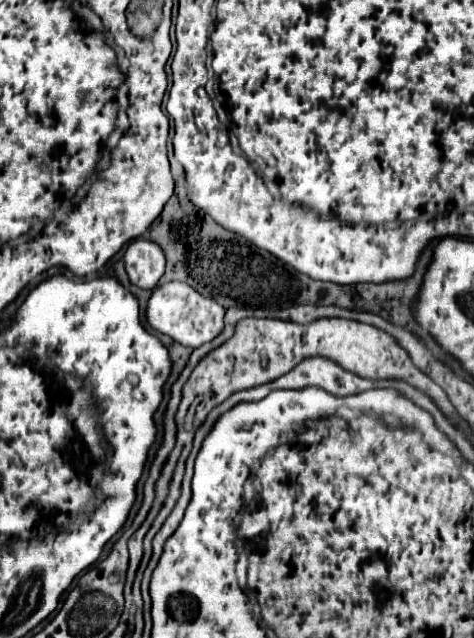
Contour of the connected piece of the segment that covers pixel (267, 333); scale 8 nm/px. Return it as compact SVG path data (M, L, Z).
M245 317L235 325L235 333L231 339L209 351L193 369L191 377L183 385L181 391L181 403L175 415L175 423L179 427L193 427L189 425L189 413L209 413L215 405L225 401L233 391L255 387L269 383L283 373L291 371L303 357L307 355L325 355L343 365L343 369L349 369L351 373L359 373L367 379L405 379L407 383L423 389L433 397L439 407L447 413L453 413L453 407L445 395L445 391L435 385L425 373L421 373L407 351L383 329L351 321L343 317L323 317L315 319L311 323L295 323L295 321L283 321L275 317Z

